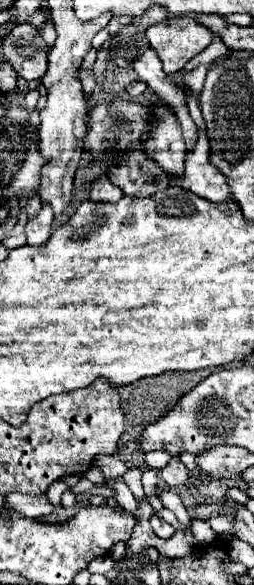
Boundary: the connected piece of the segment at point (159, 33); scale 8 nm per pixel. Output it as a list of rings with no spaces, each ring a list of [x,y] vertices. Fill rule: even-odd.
[[[174,17],[146,29],[150,47],[164,63],[164,73],[172,75],[204,51],[212,41],[212,31],[202,27],[194,17]]]

